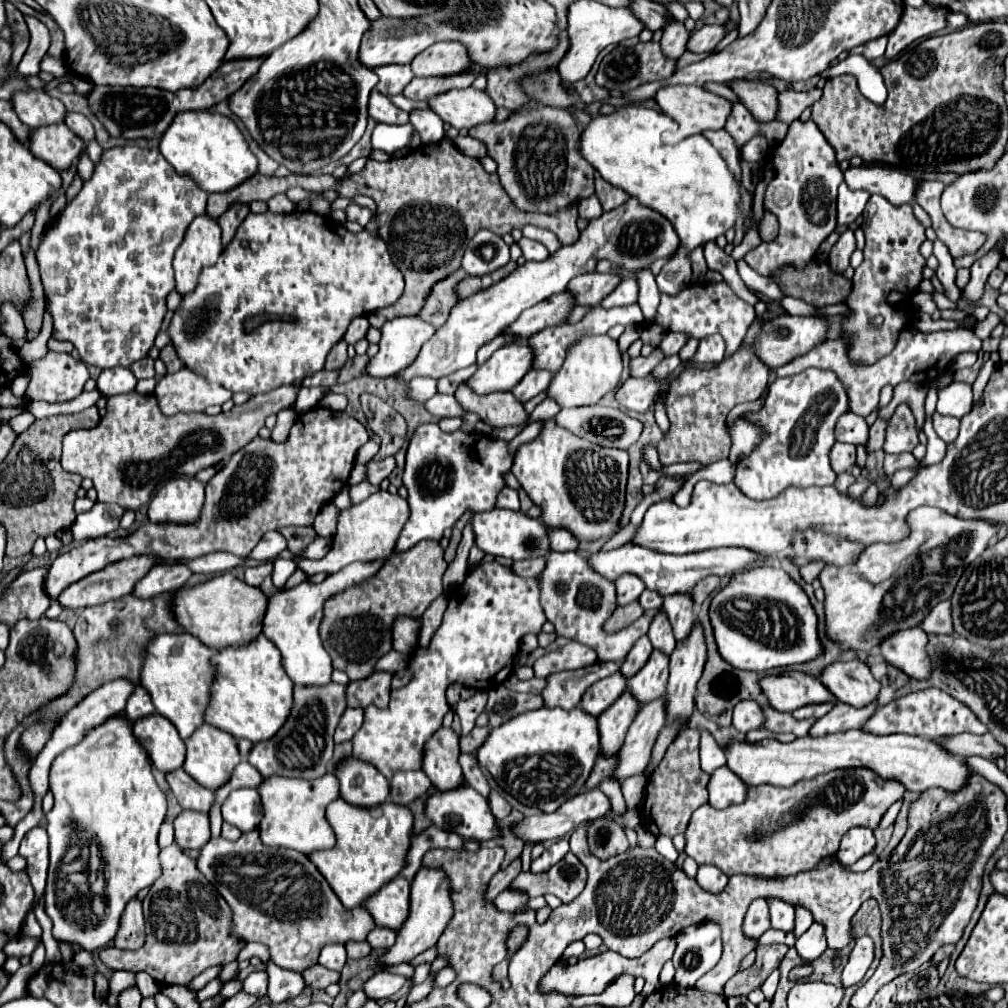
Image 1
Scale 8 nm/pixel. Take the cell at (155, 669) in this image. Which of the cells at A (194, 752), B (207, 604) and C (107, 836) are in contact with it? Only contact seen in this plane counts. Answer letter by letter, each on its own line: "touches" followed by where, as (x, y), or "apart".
A: touches (193, 731)
B: touches (199, 639)
C: apart

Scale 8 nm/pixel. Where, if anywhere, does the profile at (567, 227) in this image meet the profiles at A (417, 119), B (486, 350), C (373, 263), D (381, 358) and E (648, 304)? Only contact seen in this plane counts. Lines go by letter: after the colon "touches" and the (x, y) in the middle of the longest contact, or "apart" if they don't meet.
A: touches (435, 141)
B: apart
C: touches (397, 268)
D: touches (396, 318)
E: apart

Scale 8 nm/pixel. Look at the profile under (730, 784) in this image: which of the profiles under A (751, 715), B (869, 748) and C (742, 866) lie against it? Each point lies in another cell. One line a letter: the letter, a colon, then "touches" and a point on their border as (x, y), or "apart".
A: apart
B: touches (738, 775)
C: touches (731, 804)

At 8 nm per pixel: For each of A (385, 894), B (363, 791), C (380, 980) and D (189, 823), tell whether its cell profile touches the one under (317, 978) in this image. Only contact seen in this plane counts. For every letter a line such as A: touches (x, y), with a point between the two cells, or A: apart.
A: apart
B: apart
C: apart
D: apart

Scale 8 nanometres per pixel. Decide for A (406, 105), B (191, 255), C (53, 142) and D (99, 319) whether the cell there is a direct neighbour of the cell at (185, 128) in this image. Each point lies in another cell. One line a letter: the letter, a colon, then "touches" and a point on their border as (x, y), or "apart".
A: apart
B: apart
C: apart
D: touches (180, 172)

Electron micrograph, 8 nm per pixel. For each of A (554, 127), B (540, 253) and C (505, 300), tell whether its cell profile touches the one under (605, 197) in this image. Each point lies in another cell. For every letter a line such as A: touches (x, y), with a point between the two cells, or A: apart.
A: touches (594, 183)
B: apart
C: touches (618, 206)

